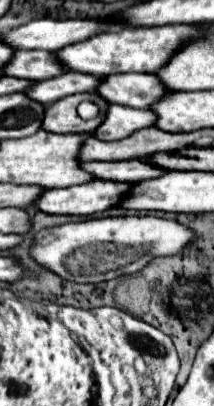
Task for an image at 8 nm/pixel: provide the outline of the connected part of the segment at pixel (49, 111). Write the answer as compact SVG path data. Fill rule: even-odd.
M90 92L88 94L74 94L74 96L66 96L50 106L46 106L44 112L44 120L42 120L42 128L46 132L54 132L54 134L82 134L82 132L94 132L94 128L98 128L98 124L102 124L102 120L106 118L106 108L108 104L104 100L100 100L100 114L92 120L82 120L76 112L78 104L90 100Z

